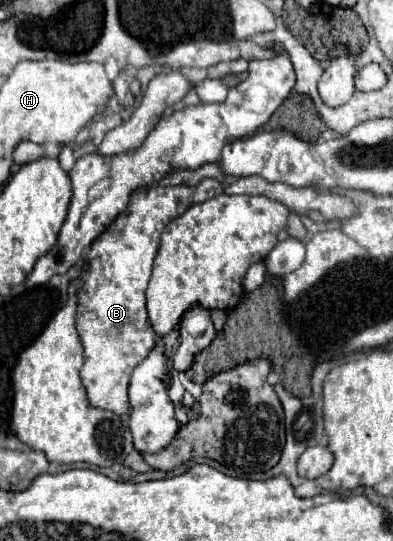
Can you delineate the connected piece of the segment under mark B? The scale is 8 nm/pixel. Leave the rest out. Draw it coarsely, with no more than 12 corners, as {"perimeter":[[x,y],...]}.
{"perimeter":[[135,190],[77,290],[89,404],[131,410],[157,344],[145,290],[167,222],[223,192]]}

